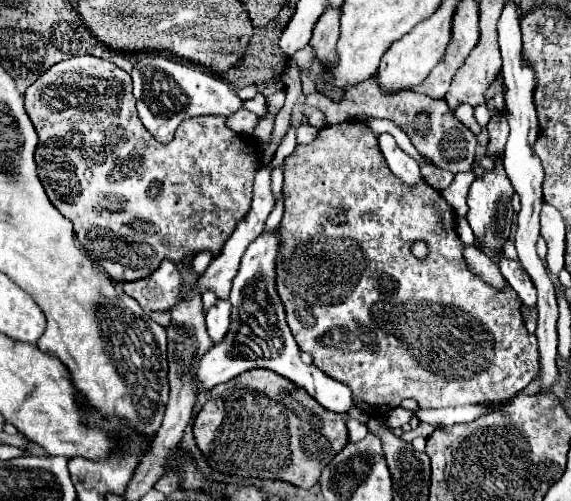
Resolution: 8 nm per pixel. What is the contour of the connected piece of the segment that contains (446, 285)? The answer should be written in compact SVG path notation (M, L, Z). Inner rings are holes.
M343 122L335 126L325 126L319 130L317 138L311 144L297 144L291 156L285 158L285 178L283 178L283 202L285 212L279 226L281 244L279 244L279 258L275 262L275 288L285 306L287 324L293 332L293 338L301 352L313 356L313 364L331 376L337 382L347 384L353 390L353 400L359 410L367 416L383 418L387 410L397 408L405 398L415 398L421 408L447 408L459 404L479 404L479 402L503 402L511 400L517 392L521 392L533 376L539 372L539 352L537 340L533 334L527 332L521 316L521 300L515 292L507 286L503 290L495 290L485 284L479 276L471 274L463 260L463 242L459 242L459 234L455 230L455 212L441 194L419 182L415 188L405 186L395 174L389 170L375 134L371 128L359 122ZM415 240L425 240L429 246L429 254L419 260L411 252L411 244Z

